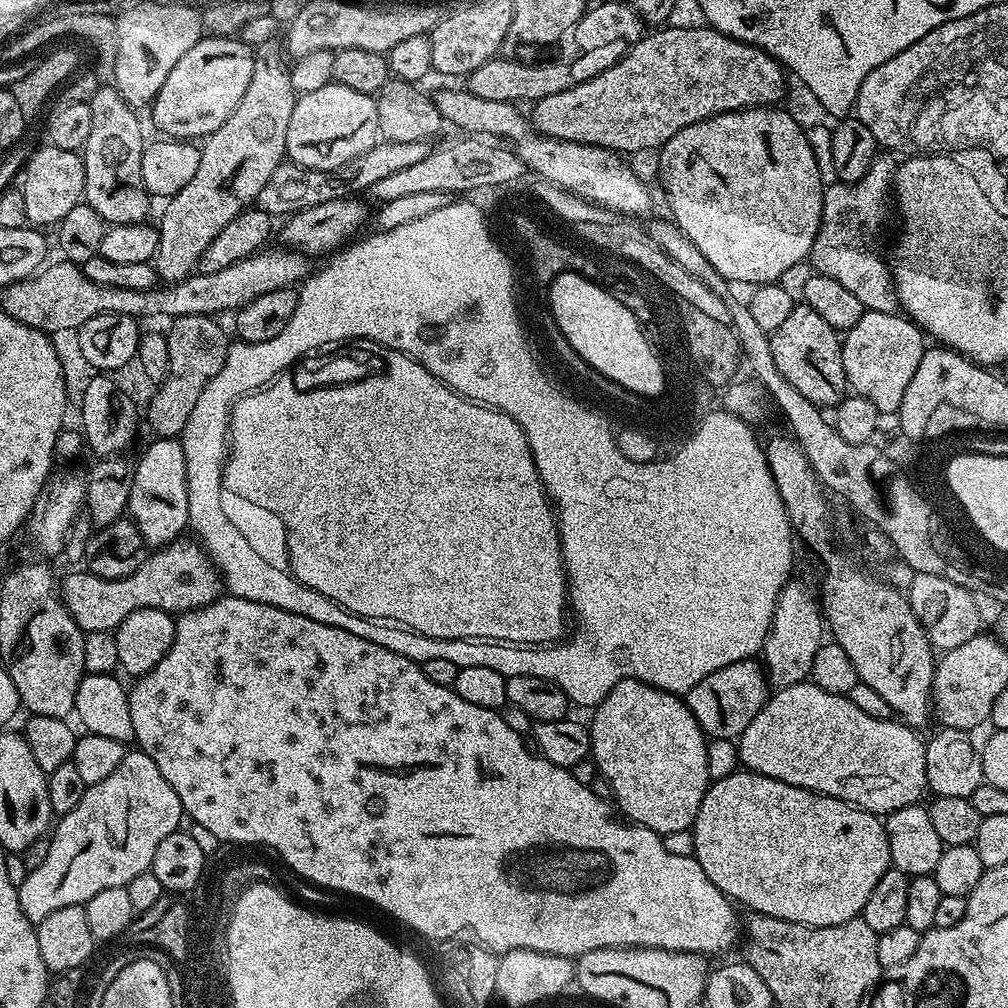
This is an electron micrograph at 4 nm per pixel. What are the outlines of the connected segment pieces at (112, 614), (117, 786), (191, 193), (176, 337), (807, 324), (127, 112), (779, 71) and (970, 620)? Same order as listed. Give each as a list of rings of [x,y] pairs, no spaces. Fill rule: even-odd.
[[[192,538],[174,540],[163,548],[155,549],[151,554],[145,555],[144,561],[126,578],[98,578],[98,574],[90,574],[86,570],[72,572],[59,585],[58,591],[68,608],[70,618],[78,622],[80,629],[85,632],[102,630],[103,632],[115,633],[116,628],[126,618],[126,614],[134,614],[134,610],[153,608],[173,614],[193,612],[195,608],[201,608],[212,604],[222,595],[222,577],[212,566],[211,560],[205,554],[199,543]]]
[[[139,750],[125,751],[122,762],[118,762],[118,770],[102,778],[102,782],[87,785],[82,802],[55,821],[50,832],[50,850],[46,850],[46,862],[27,869],[25,881],[18,887],[22,914],[26,914],[28,921],[35,926],[50,918],[54,910],[75,904],[83,906],[102,890],[126,887],[130,878],[138,878],[138,874],[151,869],[158,842],[178,831],[180,820],[184,819],[182,802],[178,794],[174,794],[174,786],[162,778],[162,770],[154,766],[154,758]]]
[[[273,38],[255,45],[254,74],[250,74],[250,86],[246,86],[242,102],[238,102],[234,114],[203,141],[194,178],[165,203],[168,205],[158,223],[160,237],[154,261],[161,281],[179,282],[193,275],[202,250],[206,250],[238,214],[255,205],[262,186],[270,182],[270,174],[285,163],[286,126],[290,126],[290,114],[298,93],[290,86],[290,64],[278,41]]]
[[[178,316],[166,328],[168,345],[170,346],[170,370],[164,380],[159,381],[156,393],[148,400],[148,424],[157,437],[179,437],[186,426],[186,418],[190,418],[190,410],[202,395],[202,390],[222,370],[222,362],[226,362],[226,354],[230,337],[224,333],[219,319],[210,316]]]
[[[803,302],[797,303],[796,308],[790,310],[786,322],[782,322],[782,326],[778,326],[778,330],[770,334],[770,350],[774,350],[774,363],[778,370],[782,370],[786,382],[794,386],[801,400],[814,402],[824,410],[842,403],[849,391],[848,379],[842,366],[841,343],[841,333]]]
[[[100,86],[97,92],[87,101],[90,106],[90,134],[82,149],[84,158],[84,194],[83,203],[98,210],[100,217],[109,225],[143,224],[149,219],[148,203],[150,197],[142,182],[142,154],[146,137],[144,128],[140,125],[137,109],[129,107],[128,103],[118,94],[114,86]]]
[[[701,26],[701,28],[668,27],[657,27],[655,30],[641,36],[640,40],[636,44],[633,44],[632,49],[617,64],[610,66],[606,70],[602,70],[602,74],[598,74],[581,84],[570,86],[566,90],[558,90],[558,94],[546,94],[546,98],[535,101],[531,105],[532,112],[530,111],[531,127],[541,136],[548,136],[550,139],[569,140],[571,143],[592,144],[594,147],[607,148],[609,151],[617,154],[625,154],[624,152],[644,152],[647,148],[659,150],[664,147],[666,141],[674,138],[674,134],[678,134],[678,130],[686,130],[686,126],[694,126],[694,122],[709,120],[723,112],[740,112],[743,108],[776,106],[781,103],[780,99],[784,96],[786,69],[773,56],[766,54],[761,48],[755,48],[746,42],[730,38],[726,34],[722,34],[718,30],[707,26]]]
[[[913,573],[912,580],[906,588],[906,595],[914,610],[915,617],[928,632],[928,640],[933,649],[945,652],[963,642],[968,642],[981,631],[982,615],[986,610],[976,592],[946,579],[943,575]]]

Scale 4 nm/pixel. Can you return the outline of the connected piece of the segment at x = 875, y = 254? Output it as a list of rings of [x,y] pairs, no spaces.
[[[892,154],[877,155],[866,178],[853,184],[834,183],[824,189],[824,205],[820,229],[814,238],[810,263],[819,275],[834,278],[851,290],[870,312],[896,312],[898,301],[887,259],[880,257],[880,231],[884,215],[890,212],[890,193],[894,188],[896,158]]]

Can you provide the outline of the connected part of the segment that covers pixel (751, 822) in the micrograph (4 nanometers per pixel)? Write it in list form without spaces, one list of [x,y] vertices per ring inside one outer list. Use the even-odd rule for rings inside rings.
[[[738,770],[726,778],[711,781],[702,798],[702,806],[698,806],[696,821],[692,823],[691,830],[694,834],[696,861],[700,863],[702,870],[706,870],[706,878],[710,878],[714,886],[718,886],[720,893],[737,905],[745,904],[749,913],[761,912],[763,916],[782,918],[786,922],[808,924],[812,928],[838,926],[847,920],[857,919],[864,911],[866,898],[870,898],[874,886],[878,886],[882,874],[886,874],[886,870],[892,867],[890,842],[884,829],[884,820],[877,813],[855,808],[853,804],[848,804],[833,796],[824,796],[821,792],[811,792],[805,788],[790,786],[786,782],[778,782],[778,778],[764,776],[761,772]]]

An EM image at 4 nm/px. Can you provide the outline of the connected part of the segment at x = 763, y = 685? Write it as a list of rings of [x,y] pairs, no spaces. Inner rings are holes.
[[[759,659],[730,662],[730,666],[722,666],[722,670],[714,670],[714,674],[706,674],[698,686],[694,686],[686,694],[688,708],[694,714],[698,726],[705,737],[713,740],[735,740],[754,722],[758,710],[768,701],[770,685],[763,663]]]

